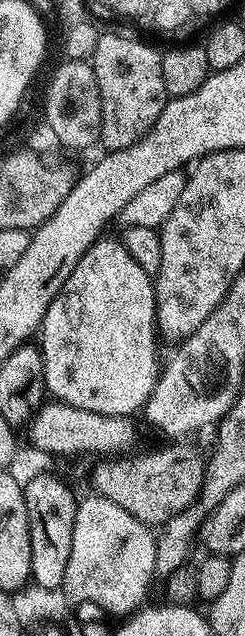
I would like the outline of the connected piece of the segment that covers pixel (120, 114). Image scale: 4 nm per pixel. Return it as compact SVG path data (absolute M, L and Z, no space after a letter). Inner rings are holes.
M102 33L91 57L102 96L100 145L106 151L127 148L148 133L163 112L167 95L163 84L161 54L137 38Z

